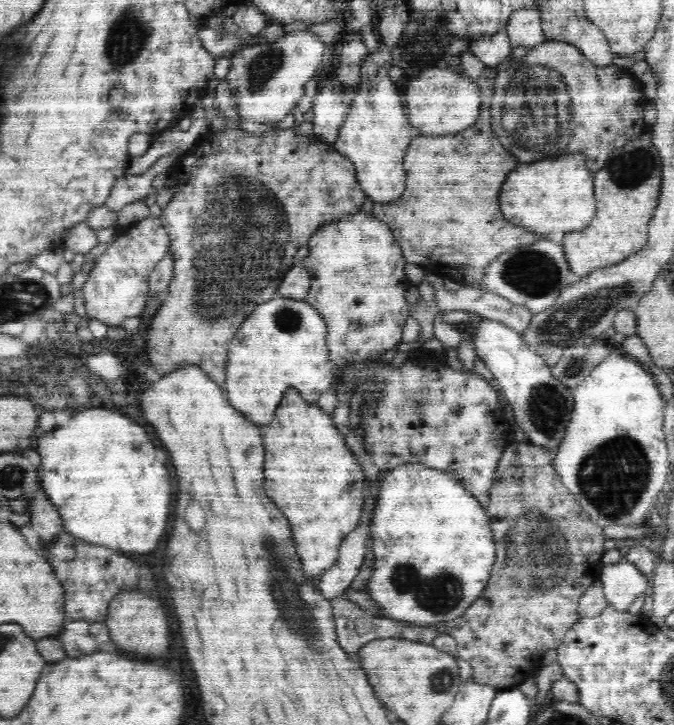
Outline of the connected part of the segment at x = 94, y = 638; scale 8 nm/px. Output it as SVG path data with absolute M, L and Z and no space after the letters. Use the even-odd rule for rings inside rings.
M66 619L58 639L70 658L78 658L100 650L106 642L110 642L111 636L105 623Z

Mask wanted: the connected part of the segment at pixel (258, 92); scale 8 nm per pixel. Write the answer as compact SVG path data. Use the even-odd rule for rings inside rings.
M306 29L288 33L271 43L256 43L242 47L242 50L230 56L232 66L228 70L228 86L230 86L232 98L238 98L238 106L236 106L238 116L248 118L248 121L254 123L267 124L282 121L290 110L294 110L298 100L305 96L306 82L316 78L325 54L325 46L326 44L320 41L317 35Z

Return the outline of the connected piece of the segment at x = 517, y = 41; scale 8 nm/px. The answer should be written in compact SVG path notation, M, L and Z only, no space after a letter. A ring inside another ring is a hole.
M537 8L515 11L508 21L506 31L513 47L526 46L531 49L548 40L543 33L541 14Z

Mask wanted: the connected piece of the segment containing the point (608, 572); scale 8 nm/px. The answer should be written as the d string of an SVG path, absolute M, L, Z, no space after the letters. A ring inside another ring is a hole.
M625 560L606 565L600 582L606 601L618 611L628 611L638 597L650 593L650 579Z

